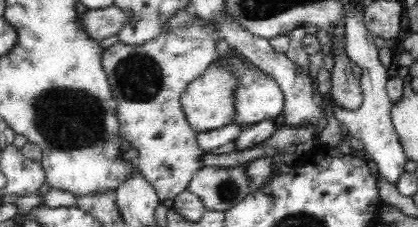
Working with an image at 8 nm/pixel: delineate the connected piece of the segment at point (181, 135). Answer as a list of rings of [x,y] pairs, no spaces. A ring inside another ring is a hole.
[[[198,18],[190,25],[163,30],[157,37],[143,42],[141,46],[127,46],[119,41],[111,48],[103,50],[101,63],[112,94],[117,99],[117,119],[121,139],[129,141],[131,147],[137,149],[136,165],[139,172],[155,188],[160,202],[168,204],[179,193],[189,189],[192,177],[204,167],[205,151],[197,145],[196,133],[183,113],[180,95],[189,83],[197,79],[218,57],[216,46],[219,40],[221,40],[219,33],[208,29],[204,21]]]

